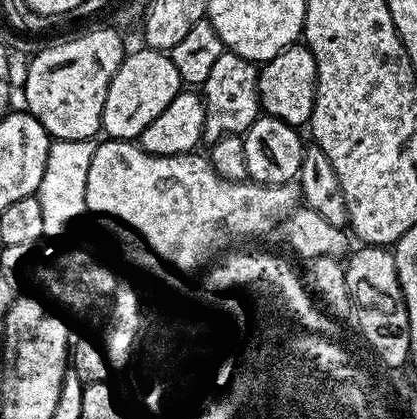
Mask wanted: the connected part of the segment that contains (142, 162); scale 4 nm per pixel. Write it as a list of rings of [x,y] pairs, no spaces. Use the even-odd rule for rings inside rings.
[[[105,139],[102,142],[97,145],[95,155],[91,155],[91,167],[87,170],[86,210],[93,215],[122,221],[137,232],[137,236],[153,250],[158,259],[172,263],[174,270],[180,272],[182,269],[189,273],[200,265],[208,266],[220,249],[232,250],[232,245],[237,245],[248,237],[261,237],[264,233],[271,232],[276,225],[277,228],[284,226],[290,213],[299,205],[299,189],[296,184],[262,185],[260,181],[252,179],[232,181],[219,176],[208,156],[201,154],[200,157],[200,152],[197,151],[162,157],[148,153],[136,140]]]

